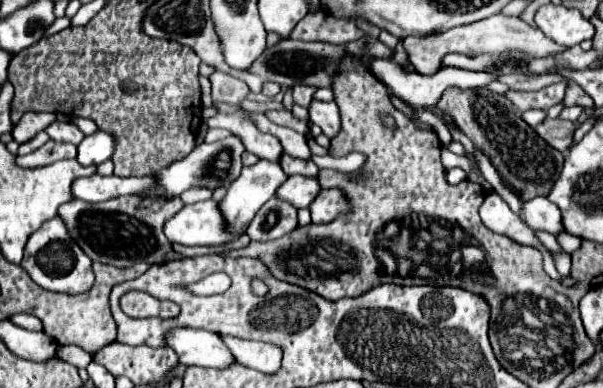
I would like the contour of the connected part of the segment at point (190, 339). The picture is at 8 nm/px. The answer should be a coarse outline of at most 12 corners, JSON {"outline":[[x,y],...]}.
{"outline":[[170,331],[186,367],[226,369],[236,361],[218,335]]}

